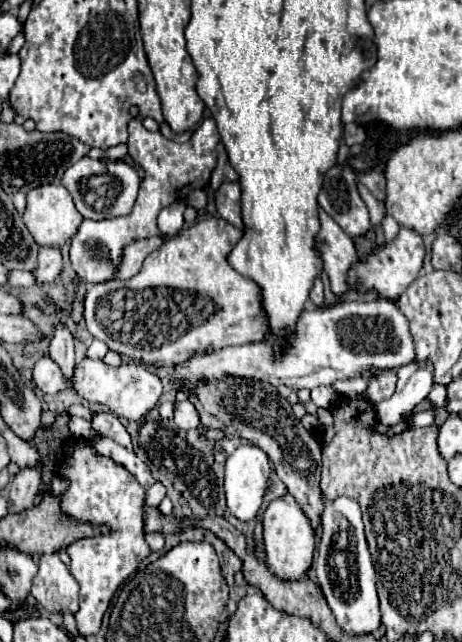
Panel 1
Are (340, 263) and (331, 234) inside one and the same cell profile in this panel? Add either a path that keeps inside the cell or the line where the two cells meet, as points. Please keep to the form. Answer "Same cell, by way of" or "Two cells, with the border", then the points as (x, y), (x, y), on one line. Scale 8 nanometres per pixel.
Same cell, by way of (344, 263)

